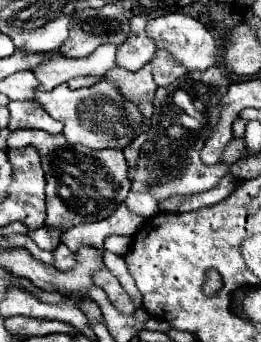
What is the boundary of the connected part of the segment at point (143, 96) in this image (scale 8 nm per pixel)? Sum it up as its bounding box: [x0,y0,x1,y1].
[104,65,156,111]

